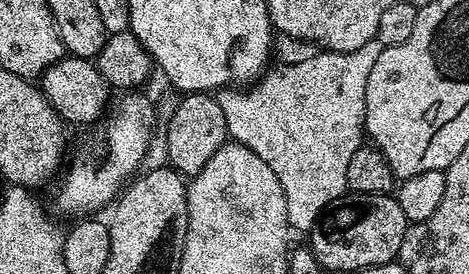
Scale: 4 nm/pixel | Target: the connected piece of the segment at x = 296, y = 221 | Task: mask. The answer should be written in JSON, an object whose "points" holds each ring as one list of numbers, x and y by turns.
{"points":[[377,39,368,41,353,53,320,50,317,56,308,61,268,69,246,90,226,88,216,95,224,114,228,137,250,148,278,177,287,199,290,229,310,231,321,214,334,202,340,201,348,191,347,167,365,140,367,77,382,50,384,46]]}

